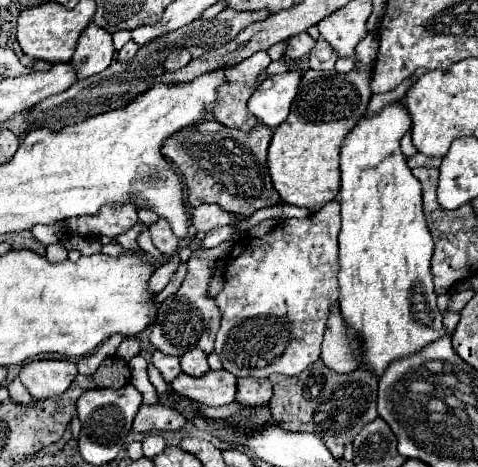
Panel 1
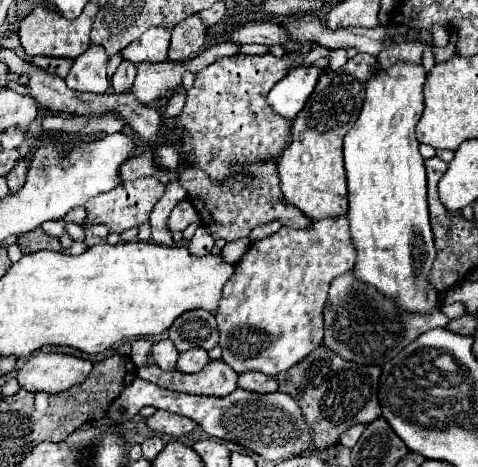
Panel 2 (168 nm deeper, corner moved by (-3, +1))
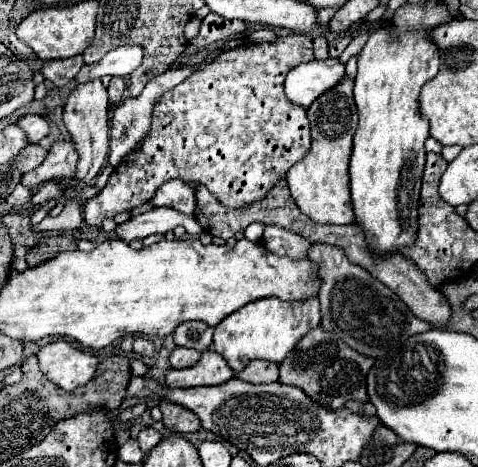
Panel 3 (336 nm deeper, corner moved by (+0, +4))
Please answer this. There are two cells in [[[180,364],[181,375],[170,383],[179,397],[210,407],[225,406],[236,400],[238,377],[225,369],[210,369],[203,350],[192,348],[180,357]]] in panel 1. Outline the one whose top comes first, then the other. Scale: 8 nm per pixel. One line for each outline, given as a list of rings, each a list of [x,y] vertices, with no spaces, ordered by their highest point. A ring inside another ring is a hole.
[[[192,348],[180,357],[181,371],[188,376],[198,377],[210,370],[207,354],[199,348]]]
[[[225,369],[208,370],[202,376],[193,377],[181,371],[170,383],[179,397],[201,402],[206,406],[221,407],[236,400],[238,377]]]

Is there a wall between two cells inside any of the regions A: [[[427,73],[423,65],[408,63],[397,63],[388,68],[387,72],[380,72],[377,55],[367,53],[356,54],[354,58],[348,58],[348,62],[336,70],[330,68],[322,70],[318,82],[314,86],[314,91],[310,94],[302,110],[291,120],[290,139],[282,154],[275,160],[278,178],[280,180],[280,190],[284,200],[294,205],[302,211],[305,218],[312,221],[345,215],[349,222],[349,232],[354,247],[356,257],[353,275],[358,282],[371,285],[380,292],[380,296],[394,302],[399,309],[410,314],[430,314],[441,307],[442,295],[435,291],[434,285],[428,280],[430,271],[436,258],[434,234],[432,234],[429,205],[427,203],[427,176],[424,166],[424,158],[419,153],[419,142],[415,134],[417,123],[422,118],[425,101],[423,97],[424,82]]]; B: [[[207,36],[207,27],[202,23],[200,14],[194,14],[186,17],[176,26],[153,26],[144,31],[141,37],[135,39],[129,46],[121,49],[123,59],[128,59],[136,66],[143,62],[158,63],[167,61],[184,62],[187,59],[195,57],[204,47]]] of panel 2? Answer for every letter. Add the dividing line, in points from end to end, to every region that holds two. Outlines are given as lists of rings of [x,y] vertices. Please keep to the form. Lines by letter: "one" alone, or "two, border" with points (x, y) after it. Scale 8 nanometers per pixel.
A: two, border (378, 69), (367, 81), (357, 119), (342, 139), (346, 213)
B: two, border (172, 27), (169, 43), (167, 58)

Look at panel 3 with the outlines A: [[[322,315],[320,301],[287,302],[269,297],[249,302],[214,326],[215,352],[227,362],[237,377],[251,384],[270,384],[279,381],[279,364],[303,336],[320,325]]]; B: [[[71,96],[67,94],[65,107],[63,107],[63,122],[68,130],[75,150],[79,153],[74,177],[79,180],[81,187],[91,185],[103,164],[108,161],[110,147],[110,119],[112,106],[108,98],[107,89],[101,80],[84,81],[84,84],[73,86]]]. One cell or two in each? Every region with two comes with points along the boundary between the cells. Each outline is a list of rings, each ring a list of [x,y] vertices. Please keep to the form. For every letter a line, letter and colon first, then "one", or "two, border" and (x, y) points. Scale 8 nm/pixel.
A: two, border (278, 364), (275, 361), (258, 358), (252, 360), (236, 374)
B: one

